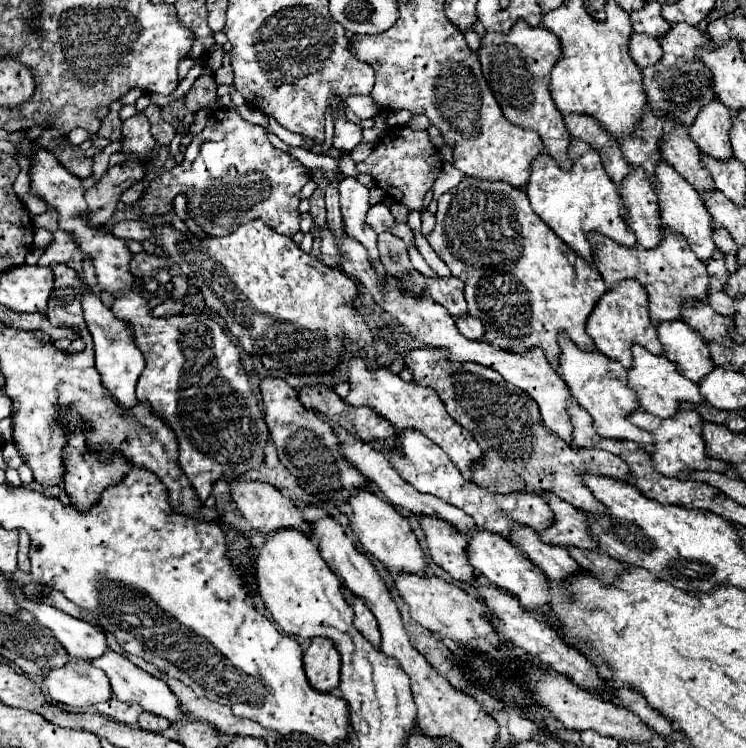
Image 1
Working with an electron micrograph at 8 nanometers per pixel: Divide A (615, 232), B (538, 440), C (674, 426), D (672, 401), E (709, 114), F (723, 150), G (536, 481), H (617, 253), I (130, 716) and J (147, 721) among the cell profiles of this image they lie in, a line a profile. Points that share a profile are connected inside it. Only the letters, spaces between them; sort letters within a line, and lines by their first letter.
A
B G
C
D
E F
H
I
J

